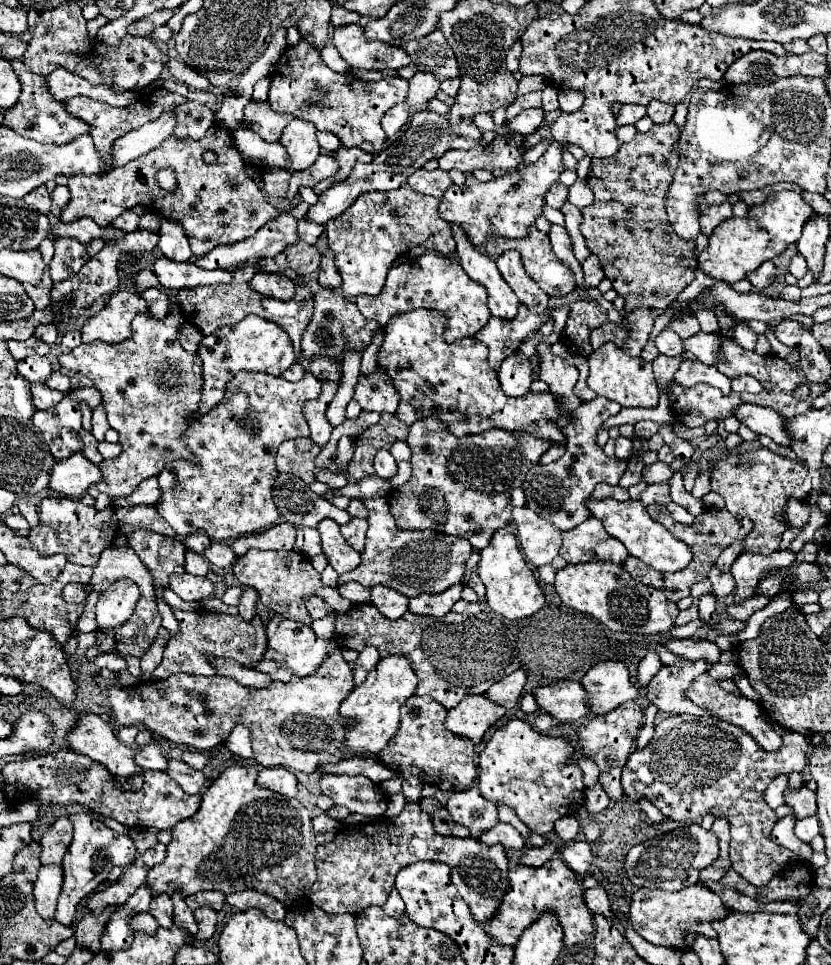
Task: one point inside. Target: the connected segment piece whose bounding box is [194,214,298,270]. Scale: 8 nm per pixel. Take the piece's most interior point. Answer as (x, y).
(274, 236)

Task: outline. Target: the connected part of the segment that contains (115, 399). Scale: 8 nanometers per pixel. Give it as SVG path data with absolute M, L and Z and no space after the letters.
M172 304L168 318L162 322L136 316L132 338L122 344L80 344L70 354L60 356L60 366L88 376L102 392L108 422L120 432L122 454L100 464L104 484L90 486L88 494L92 498L102 492L112 498L130 496L144 478L158 476L168 462L188 456L178 438L187 428L186 416L196 412L202 402L202 360L198 360L198 352L190 354L178 342L176 326L182 320L178 304Z

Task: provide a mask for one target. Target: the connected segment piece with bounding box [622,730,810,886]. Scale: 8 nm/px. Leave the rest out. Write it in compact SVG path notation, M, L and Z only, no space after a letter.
M790 730L782 734L782 740L784 744L778 752L766 752L754 740L746 740L746 752L738 754L738 760L734 760L734 768L730 768L730 772L722 772L722 776L718 776L718 780L714 780L710 788L690 788L690 792L662 792L662 794L650 794L650 744L648 744L644 750L636 750L626 762L626 768L622 772L622 788L632 800L646 796L660 808L660 812L666 818L678 822L698 820L704 814L728 818L732 832L730 840L732 868L750 884L766 886L776 872L780 872L786 864L794 862L796 854L770 840L770 832L778 822L778 818L774 810L766 806L762 792L766 790L766 786L774 776L790 774L792 770L802 772L806 766L806 748L810 744L806 736L794 734Z

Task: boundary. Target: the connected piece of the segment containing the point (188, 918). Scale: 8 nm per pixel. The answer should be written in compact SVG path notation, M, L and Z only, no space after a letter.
M174 892L172 900L174 900L174 924L178 928L188 930L192 934L192 938L194 938L194 934L198 932L198 924L196 924L194 916L192 916L192 910L186 906L182 892Z

